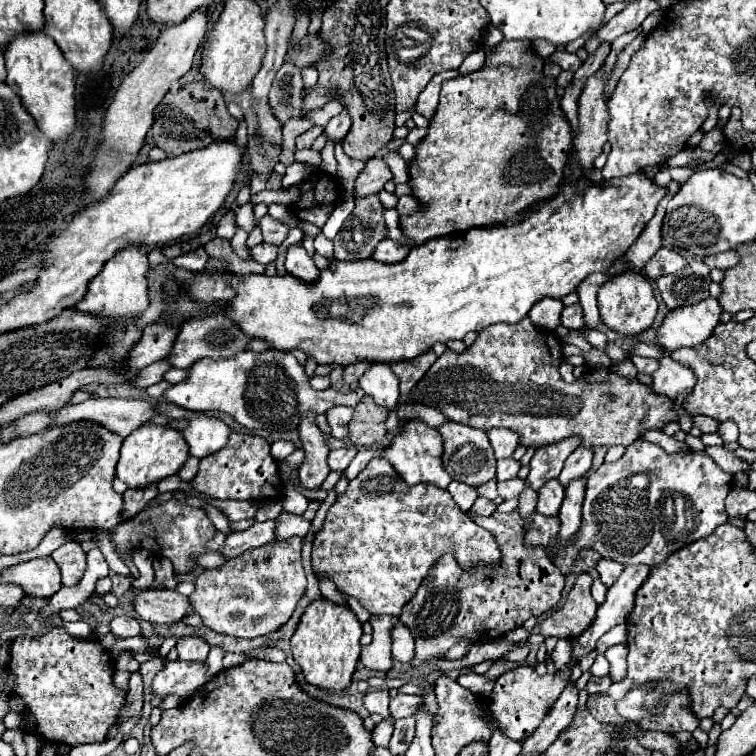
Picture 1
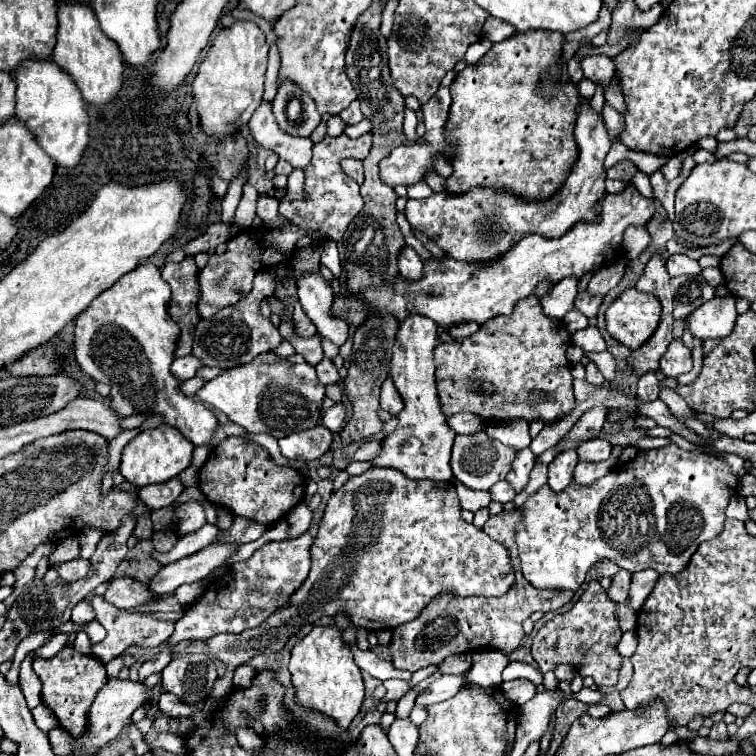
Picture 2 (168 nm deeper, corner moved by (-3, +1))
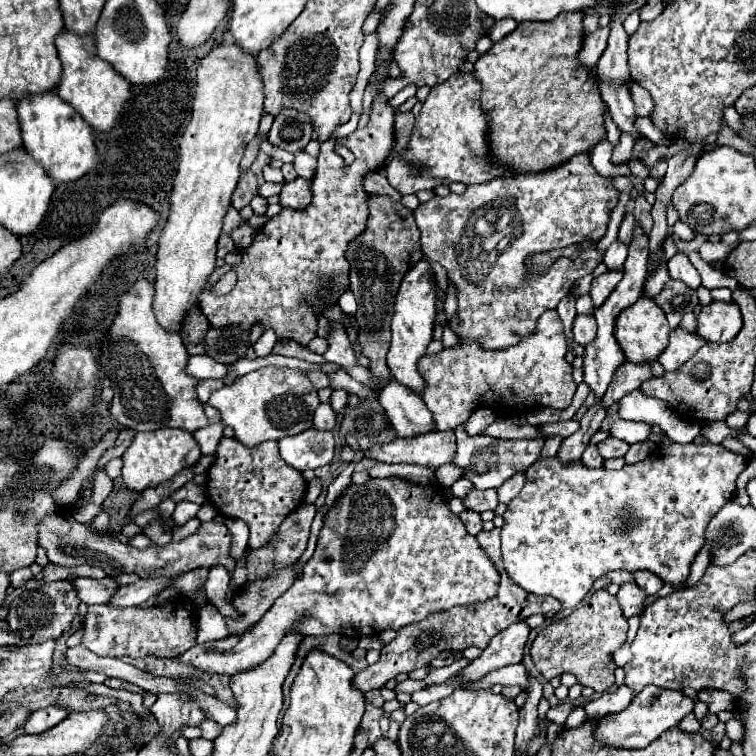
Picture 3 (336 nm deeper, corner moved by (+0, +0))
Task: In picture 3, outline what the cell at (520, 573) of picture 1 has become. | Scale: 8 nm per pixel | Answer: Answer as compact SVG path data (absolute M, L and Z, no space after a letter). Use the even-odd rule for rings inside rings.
M493 528L489 532L481 532L477 534L477 540L481 544L481 548L485 552L489 552L489 558L493 562L497 562L497 570L501 574L501 586L499 586L499 594L487 602L479 602L473 606L457 606L453 610L445 610L445 612L433 612L429 614L429 618L421 620L421 622L413 622L409 626L403 626L395 640L385 644L381 648L381 660L373 666L367 666L363 672L355 674L353 684L355 688L359 688L361 692L373 690L373 688L381 688L387 680L395 678L401 672L411 672L415 668L423 668L429 666L433 658L437 658L441 652L461 652L469 646L477 646L477 648L485 648L489 644L489 638L497 636L501 630L505 630L507 626L511 626L513 622L523 622L525 618L529 618L531 614L547 614L547 612L561 612L561 602L557 602L557 598L549 598L549 596L533 596L525 590L521 590L521 586L517 586L505 572L503 560L501 562L501 542L499 542L499 528Z

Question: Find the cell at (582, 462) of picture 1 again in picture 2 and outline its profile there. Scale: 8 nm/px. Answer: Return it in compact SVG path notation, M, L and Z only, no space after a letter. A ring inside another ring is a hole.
M590 439L578 447L580 461L604 461L612 453L612 445L604 439Z

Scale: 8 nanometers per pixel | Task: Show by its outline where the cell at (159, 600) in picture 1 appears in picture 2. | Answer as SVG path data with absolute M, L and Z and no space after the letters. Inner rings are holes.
M118 577L108 583L104 599L122 609L134 609L142 603L154 599L154 593L148 593L148 585L132 579L132 577Z

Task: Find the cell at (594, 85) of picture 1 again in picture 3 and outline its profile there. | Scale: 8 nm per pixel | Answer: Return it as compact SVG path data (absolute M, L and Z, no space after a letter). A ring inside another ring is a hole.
M577 154L563 166L553 170L545 170L539 174L515 174L495 178L483 184L467 186L463 194L449 192L447 196L433 196L429 202L419 204L413 210L417 228L421 232L421 248L423 254L435 262L439 262L457 288L459 300L459 316L451 322L453 332L463 340L479 340L483 348L499 350L511 344L517 344L523 336L531 334L537 318L545 310L557 308L559 300L571 292L571 286L577 278L591 274L593 268L603 260L603 256L595 250L595 246L587 248L575 260L559 258L545 272L545 276L527 278L523 260L533 252L547 252L555 248L565 248L569 244L593 240L599 242L607 232L607 222L611 210L617 206L619 192L611 186L609 178L603 178L591 166L591 156ZM501 240L509 240L509 244L501 250Z

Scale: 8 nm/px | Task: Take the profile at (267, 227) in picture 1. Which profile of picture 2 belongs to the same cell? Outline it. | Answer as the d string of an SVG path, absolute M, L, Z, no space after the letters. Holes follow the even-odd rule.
M264 193L258 197L256 207L258 207L258 217L264 221L264 225L276 227L276 225L284 223L284 219L278 213L278 199L276 197L270 197Z

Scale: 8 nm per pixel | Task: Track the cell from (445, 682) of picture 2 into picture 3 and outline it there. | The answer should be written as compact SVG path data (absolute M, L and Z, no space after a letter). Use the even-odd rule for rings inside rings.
M525 622L509 626L489 642L489 646L483 650L483 654L477 660L473 660L461 672L457 672L453 680L465 678L465 682L475 682L481 680L485 674L489 674L489 670L521 662L527 636L529 636L529 626Z

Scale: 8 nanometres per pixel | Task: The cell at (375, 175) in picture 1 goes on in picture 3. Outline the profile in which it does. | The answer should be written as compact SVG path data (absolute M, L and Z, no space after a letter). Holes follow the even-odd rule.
M453 74L451 78L447 78L447 82L441 82L431 88L415 120L415 128L407 144L407 150L403 152L403 156L393 158L385 170L389 184L399 194L415 194L419 190L433 190L437 184L449 184L449 182L479 184L479 182L505 176L505 168L489 162L489 156L487 156L487 138L485 138L487 116L481 112L481 106L477 102L479 94L481 94L481 86L471 74Z

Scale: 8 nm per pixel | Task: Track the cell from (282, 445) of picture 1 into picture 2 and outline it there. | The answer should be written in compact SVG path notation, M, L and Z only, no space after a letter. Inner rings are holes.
M316 425L312 429L282 437L278 445L280 445L280 453L286 459L306 463L306 461L320 459L330 449L332 439L334 433L330 429L326 429L324 425Z

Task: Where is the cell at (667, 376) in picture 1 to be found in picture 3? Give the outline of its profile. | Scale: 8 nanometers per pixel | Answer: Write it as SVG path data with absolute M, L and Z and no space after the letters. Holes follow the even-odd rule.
M677 328L677 330L671 332L669 346L661 352L659 362L663 364L663 368L665 368L667 372L679 370L681 364L685 364L689 358L693 358L693 354L695 354L703 344L705 344L705 340L703 340L699 334L691 334L691 332L685 332L685 330Z

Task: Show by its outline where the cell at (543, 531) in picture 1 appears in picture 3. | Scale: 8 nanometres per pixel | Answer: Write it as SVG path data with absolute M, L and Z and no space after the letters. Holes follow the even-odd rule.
M675 442L669 444L669 446L661 446L659 448L659 456L651 454L645 460L635 462L635 464L627 464L621 470L607 470L607 468L591 470L587 466L581 466L581 462L573 462L569 466L563 466L557 456L555 458L547 458L547 460L537 460L527 470L527 484L523 486L519 496L515 496L507 504L507 512L503 514L505 524L501 528L501 554L503 554L505 570L511 576L511 580L515 584L519 584L523 590L527 590L531 594L541 594L541 596L553 596L553 598L561 600L561 604L565 608L577 606L583 600L583 596L589 592L593 582L599 576L603 576L603 574L607 574L611 570L627 570L627 572L649 570L649 572L657 574L659 578L663 578L663 582L669 582L675 588L681 588L681 584L689 576L689 568L691 568L697 552L705 544L705 526L721 510L721 506L725 506L725 502L731 500L731 496L735 492L735 480L737 480L739 472L745 468L745 464L747 464L747 460L741 454L735 454L735 452L727 450L727 448L723 448L721 444L695 446L695 444L675 444Z

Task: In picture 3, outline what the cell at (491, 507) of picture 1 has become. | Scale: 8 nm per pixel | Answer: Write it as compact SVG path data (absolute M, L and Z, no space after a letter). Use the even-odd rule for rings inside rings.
M465 510L465 512L459 514L459 518L463 520L463 524L465 524L465 528L467 528L469 534L475 536L475 534L481 532L481 528L483 528L483 520L481 520L481 516L479 516L477 512L473 512L473 510Z

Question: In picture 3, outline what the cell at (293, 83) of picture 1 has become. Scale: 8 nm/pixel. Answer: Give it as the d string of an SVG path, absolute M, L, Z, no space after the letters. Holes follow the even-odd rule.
M281 110L269 130L269 142L283 150L297 152L307 146L307 142L311 140L311 132L313 122L309 114L301 114L299 110Z

